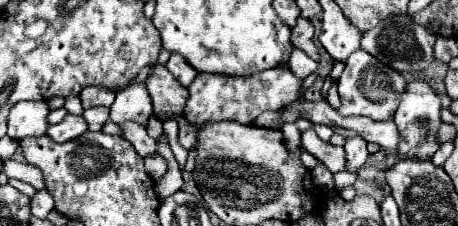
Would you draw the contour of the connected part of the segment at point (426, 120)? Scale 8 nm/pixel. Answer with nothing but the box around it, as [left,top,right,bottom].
[394,78,442,160]

